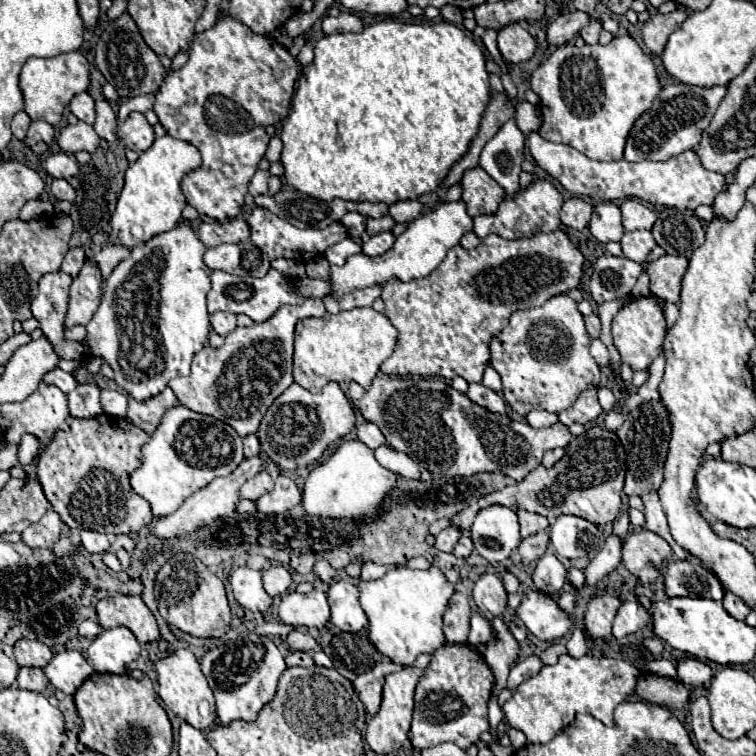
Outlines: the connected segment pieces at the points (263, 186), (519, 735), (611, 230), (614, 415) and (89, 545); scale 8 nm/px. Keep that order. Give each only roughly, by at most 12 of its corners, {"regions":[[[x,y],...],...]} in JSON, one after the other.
{"regions":[[[269,173],[253,175],[249,193],[253,197],[267,193]],[[508,725],[506,732],[514,751],[528,744],[521,731]],[[599,203],[589,231],[601,243],[621,241],[621,211]],[[625,411],[605,415],[605,429],[617,431],[625,421]],[[81,531],[89,553],[109,551],[109,539],[97,531]]]}

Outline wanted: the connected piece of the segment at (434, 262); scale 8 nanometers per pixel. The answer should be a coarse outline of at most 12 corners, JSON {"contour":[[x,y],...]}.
{"contour":[[463,201],[413,219],[379,257],[331,265],[331,297],[429,275],[473,229]]}

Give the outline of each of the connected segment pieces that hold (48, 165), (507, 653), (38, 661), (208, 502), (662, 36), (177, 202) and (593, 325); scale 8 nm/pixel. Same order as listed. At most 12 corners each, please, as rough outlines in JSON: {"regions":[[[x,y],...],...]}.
{"regions":[[[65,153],[49,155],[41,167],[51,177],[69,179],[79,165]],[[501,619],[491,621],[495,637],[483,657],[495,675],[493,695],[507,687],[511,665],[519,657],[519,641]],[[41,641],[15,643],[19,667],[45,667],[53,653]],[[243,459],[153,525],[157,539],[187,537],[235,513],[241,485],[265,467]],[[685,9],[651,17],[641,37],[661,55],[669,35],[687,19]],[[155,139],[125,171],[111,229],[133,249],[181,221],[193,145]],[[596,314],[585,317],[591,338],[599,338],[601,321]]]}

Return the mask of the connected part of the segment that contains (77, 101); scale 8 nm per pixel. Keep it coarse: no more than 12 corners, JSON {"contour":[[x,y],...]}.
{"contour":[[89,93],[71,99],[69,109],[79,121],[95,123],[95,101]]}

